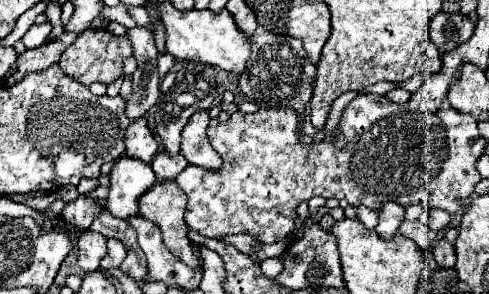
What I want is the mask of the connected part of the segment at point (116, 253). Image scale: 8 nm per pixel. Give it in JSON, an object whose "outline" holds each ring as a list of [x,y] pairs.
{"outline":[[[108,240],[108,254],[100,262],[100,268],[120,268],[124,258],[126,258],[124,244],[120,244],[120,240]]]}

